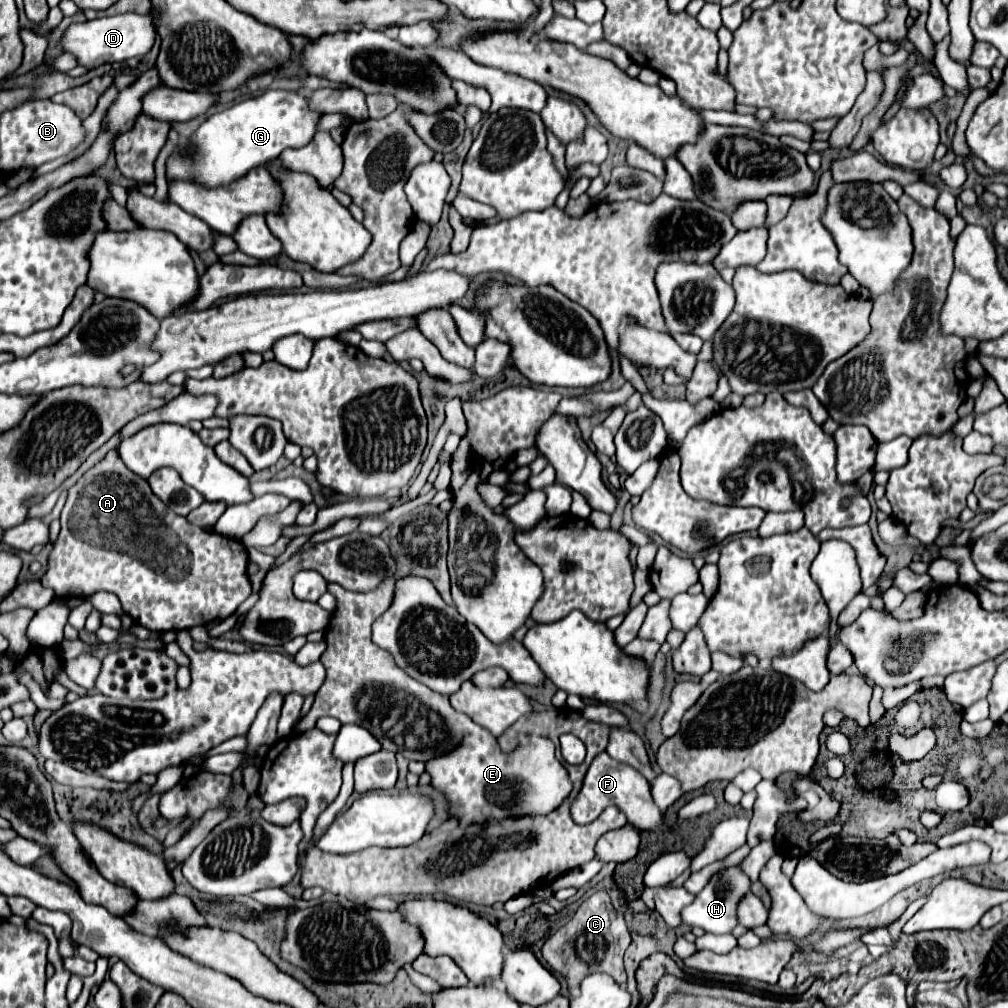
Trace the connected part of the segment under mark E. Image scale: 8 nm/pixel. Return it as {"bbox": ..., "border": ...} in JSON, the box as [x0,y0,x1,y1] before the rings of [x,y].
{"bbox":[427,737,571,825],"border":[[[467,737],[467,741],[463,741],[463,749],[455,749],[455,753],[439,757],[439,761],[427,761],[427,771],[431,773],[433,787],[447,795],[451,803],[451,815],[459,817],[463,825],[481,823],[491,817],[517,817],[519,813],[549,813],[549,809],[559,807],[559,803],[571,791],[569,775],[555,757],[553,741],[543,737],[531,739],[511,755],[503,755],[501,749],[495,749],[493,745],[479,741],[479,737]]]}

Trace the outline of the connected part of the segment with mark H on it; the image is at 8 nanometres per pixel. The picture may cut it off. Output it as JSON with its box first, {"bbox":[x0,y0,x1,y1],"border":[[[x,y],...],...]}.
{"bbox":[683,863,751,935],"border":[[[737,863],[737,865],[725,867],[725,869],[717,871],[709,879],[709,883],[703,887],[703,891],[695,895],[695,901],[687,909],[683,909],[683,923],[691,925],[691,927],[701,927],[707,933],[715,933],[715,935],[731,933],[739,923],[737,907],[747,897],[749,891],[751,891],[751,879],[741,869],[741,865]]]}

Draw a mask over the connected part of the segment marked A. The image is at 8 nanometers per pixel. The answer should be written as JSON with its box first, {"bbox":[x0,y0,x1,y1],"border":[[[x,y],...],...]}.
{"bbox":[41,453,251,633],"border":[[[115,453],[115,457],[107,457],[107,461],[103,461],[103,465],[95,465],[91,467],[87,473],[83,473],[81,479],[77,479],[77,483],[69,489],[67,495],[67,503],[61,511],[61,533],[57,543],[53,545],[53,551],[49,555],[49,569],[47,573],[41,577],[43,587],[53,589],[57,597],[89,597],[91,593],[97,591],[111,591],[119,597],[123,611],[133,617],[133,621],[137,625],[147,627],[149,631],[155,633],[163,633],[163,631],[183,631],[183,629],[191,629],[195,625],[209,625],[213,621],[217,621],[219,617],[229,617],[249,595],[251,595],[251,583],[247,577],[247,549],[241,541],[231,539],[231,537],[223,537],[219,533],[209,533],[205,529],[199,529],[191,523],[185,521],[185,517],[179,517],[171,511],[163,511],[163,503],[151,493],[151,487],[147,481],[143,481],[141,477],[135,477],[135,473],[131,473],[123,461],[119,461],[119,455]]]}

